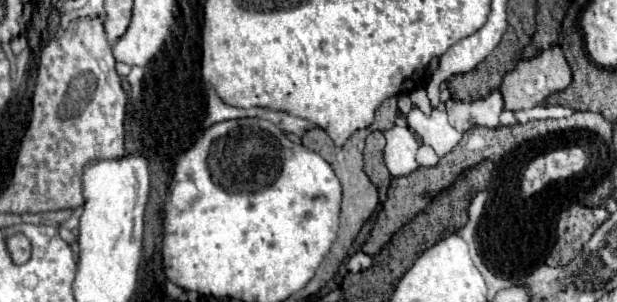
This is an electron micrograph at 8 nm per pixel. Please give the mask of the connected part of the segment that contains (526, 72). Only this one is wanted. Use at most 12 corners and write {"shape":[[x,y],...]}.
{"shape":[[556,45],[504,75],[506,109],[532,109],[572,81]]}

